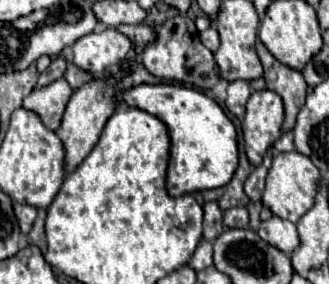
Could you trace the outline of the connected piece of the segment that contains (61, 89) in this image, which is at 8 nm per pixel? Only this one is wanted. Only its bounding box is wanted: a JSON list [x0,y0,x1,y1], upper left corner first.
[23,77,73,131]

